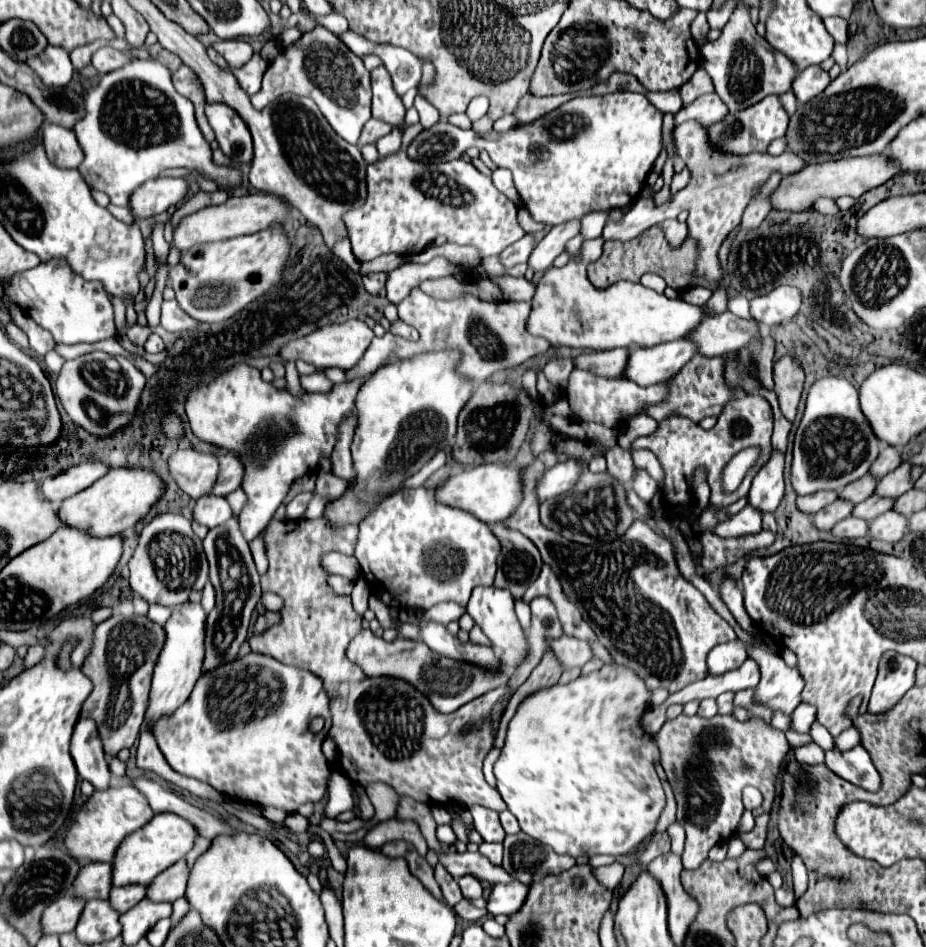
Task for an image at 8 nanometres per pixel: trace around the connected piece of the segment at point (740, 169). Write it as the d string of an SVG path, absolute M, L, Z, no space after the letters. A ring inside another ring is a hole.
M684 122L674 128L674 140L678 156L686 162L690 172L698 176L694 184L688 184L684 190L670 196L668 202L656 204L652 198L638 198L632 208L624 214L622 222L608 222L604 226L602 236L606 240L630 240L646 228L662 224L666 218L678 218L682 210L688 212L688 230L690 236L700 242L700 260L696 266L696 274L704 276L710 282L722 282L722 270L718 264L718 248L724 238L742 222L742 214L752 198L760 192L762 184L774 174L780 172L782 178L800 172L806 166L806 160L794 152L784 152L780 156L772 154L750 154L750 156L726 156L726 160L718 160L718 156L710 156L710 148L706 148L706 128L694 122Z

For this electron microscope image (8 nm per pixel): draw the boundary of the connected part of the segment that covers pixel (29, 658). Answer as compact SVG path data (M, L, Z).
M42 644L30 646L30 648L28 648L28 654L26 654L26 658L24 658L24 666L26 666L26 668L32 668L32 666L36 666L38 662L42 662L42 658L44 658L44 646L42 646Z

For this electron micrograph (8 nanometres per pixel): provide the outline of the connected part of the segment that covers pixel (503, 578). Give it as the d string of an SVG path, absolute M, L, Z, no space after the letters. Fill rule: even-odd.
M496 522L490 528L502 546L494 586L510 590L514 598L522 598L522 592L530 586L528 582L534 582L542 570L540 552L526 536L502 522Z

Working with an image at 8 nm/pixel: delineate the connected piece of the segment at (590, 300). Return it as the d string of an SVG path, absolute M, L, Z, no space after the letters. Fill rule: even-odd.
M604 238L586 240L582 246L582 260L570 260L564 268L550 268L542 280L536 284L536 296L532 300L534 312L530 314L530 332L536 336L546 336L552 346L572 346L572 348L592 348L592 350L612 350L612 348L632 348L634 344L656 346L662 342L672 342L686 338L696 330L710 312L704 306L694 306L682 298L670 300L664 294L656 294L642 284L620 280L612 288L598 290L590 284L587 266L602 255Z

